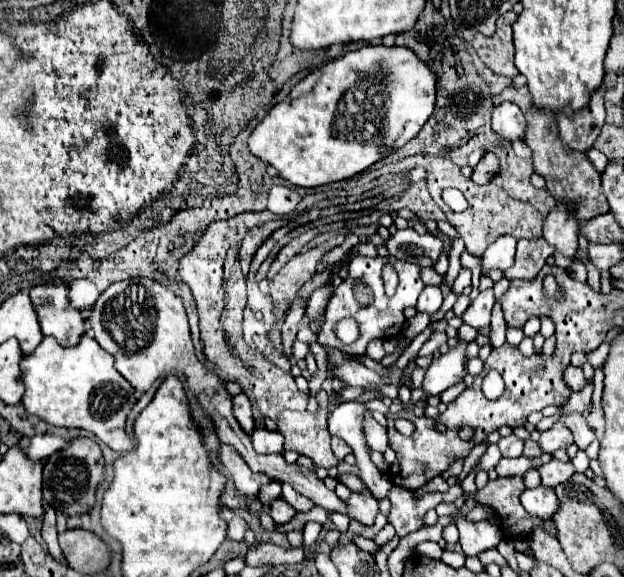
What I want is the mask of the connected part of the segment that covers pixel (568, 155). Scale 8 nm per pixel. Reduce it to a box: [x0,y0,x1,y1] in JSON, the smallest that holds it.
[494,86,608,222]

